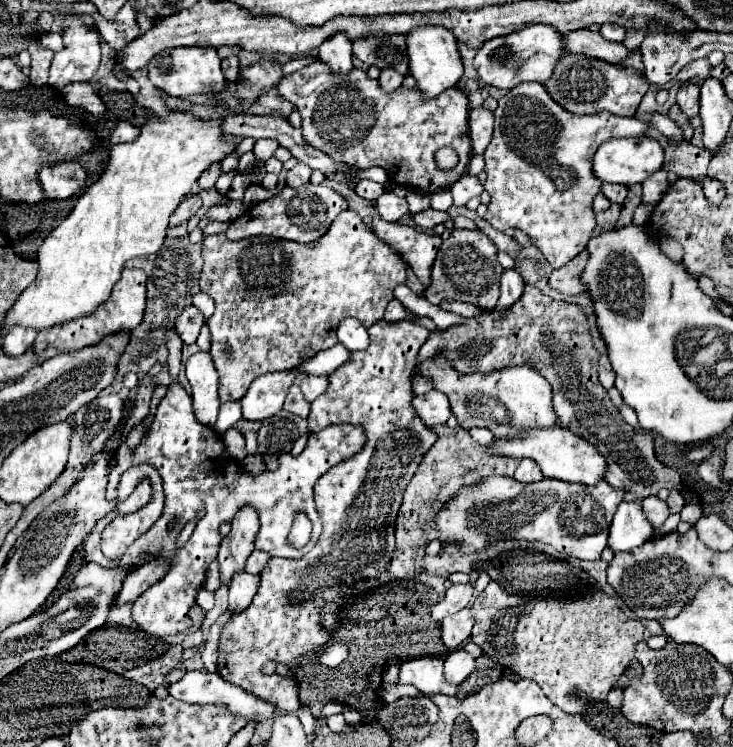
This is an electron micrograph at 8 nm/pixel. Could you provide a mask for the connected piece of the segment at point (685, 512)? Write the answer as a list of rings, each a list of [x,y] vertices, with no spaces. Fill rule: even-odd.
[[[686,504],[680,514],[682,514],[684,522],[698,522],[704,516],[704,510],[700,504]]]

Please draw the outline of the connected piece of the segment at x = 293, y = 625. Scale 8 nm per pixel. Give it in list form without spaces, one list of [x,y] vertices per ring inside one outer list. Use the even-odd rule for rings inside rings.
[[[400,320],[396,324],[376,322],[372,328],[368,328],[368,334],[370,334],[370,346],[362,352],[354,352],[344,366],[340,366],[334,374],[330,374],[328,390],[312,402],[312,410],[308,416],[310,432],[320,432],[336,422],[360,424],[366,428],[368,442],[362,448],[362,452],[330,468],[316,482],[314,486],[316,510],[322,518],[322,534],[316,546],[298,560],[272,558],[260,574],[262,582],[252,604],[246,610],[230,616],[218,640],[218,674],[224,680],[230,680],[230,684],[238,684],[246,692],[267,700],[281,711],[288,713],[297,712],[301,707],[294,680],[280,678],[276,674],[264,676],[260,668],[266,662],[296,666],[306,652],[316,652],[322,646],[326,646],[330,634],[318,620],[320,618],[318,608],[322,608],[326,602],[338,596],[340,578],[344,578],[344,574],[386,570],[394,552],[394,522],[402,502],[402,492],[406,490],[410,476],[414,476],[424,454],[436,442],[436,434],[422,424],[422,420],[412,408],[412,384],[410,384],[412,370],[418,364],[418,352],[422,344],[428,340],[430,332],[418,322]]]

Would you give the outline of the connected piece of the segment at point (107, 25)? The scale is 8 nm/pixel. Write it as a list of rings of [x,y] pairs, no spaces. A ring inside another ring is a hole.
[[[90,2],[82,4],[82,14],[90,14],[94,18],[96,30],[100,32],[100,36],[110,48],[124,48],[140,32],[138,22],[136,22],[136,10],[130,4],[126,4],[112,20],[98,14]]]

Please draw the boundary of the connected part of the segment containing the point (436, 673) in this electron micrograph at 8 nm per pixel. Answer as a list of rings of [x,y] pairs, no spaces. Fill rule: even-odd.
[[[414,658],[406,660],[400,666],[400,682],[414,684],[424,694],[456,694],[458,686],[448,684],[444,678],[444,660],[442,658]]]

